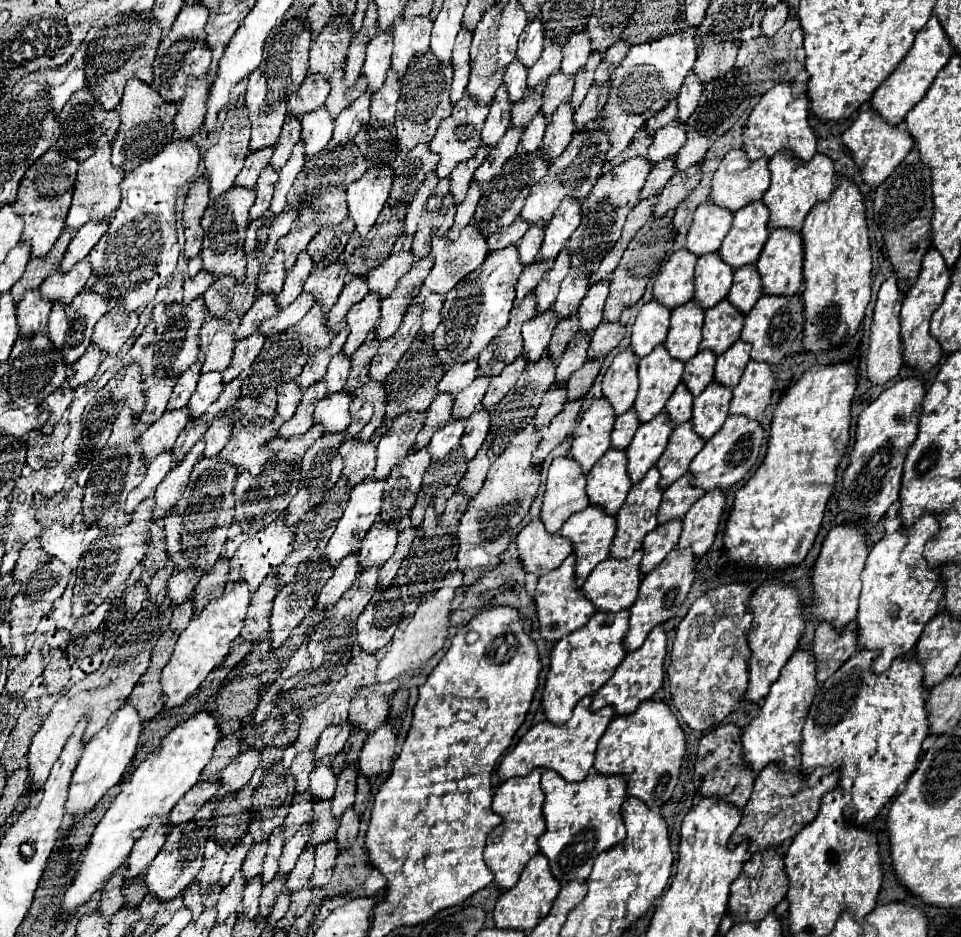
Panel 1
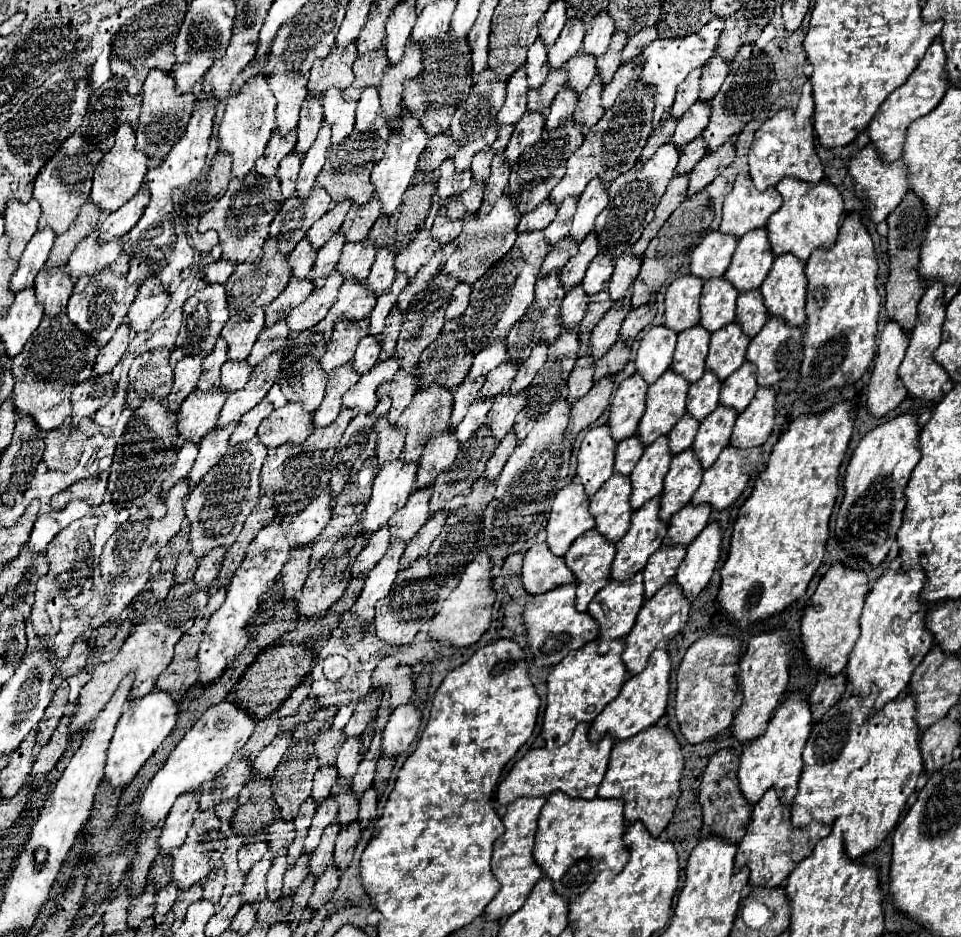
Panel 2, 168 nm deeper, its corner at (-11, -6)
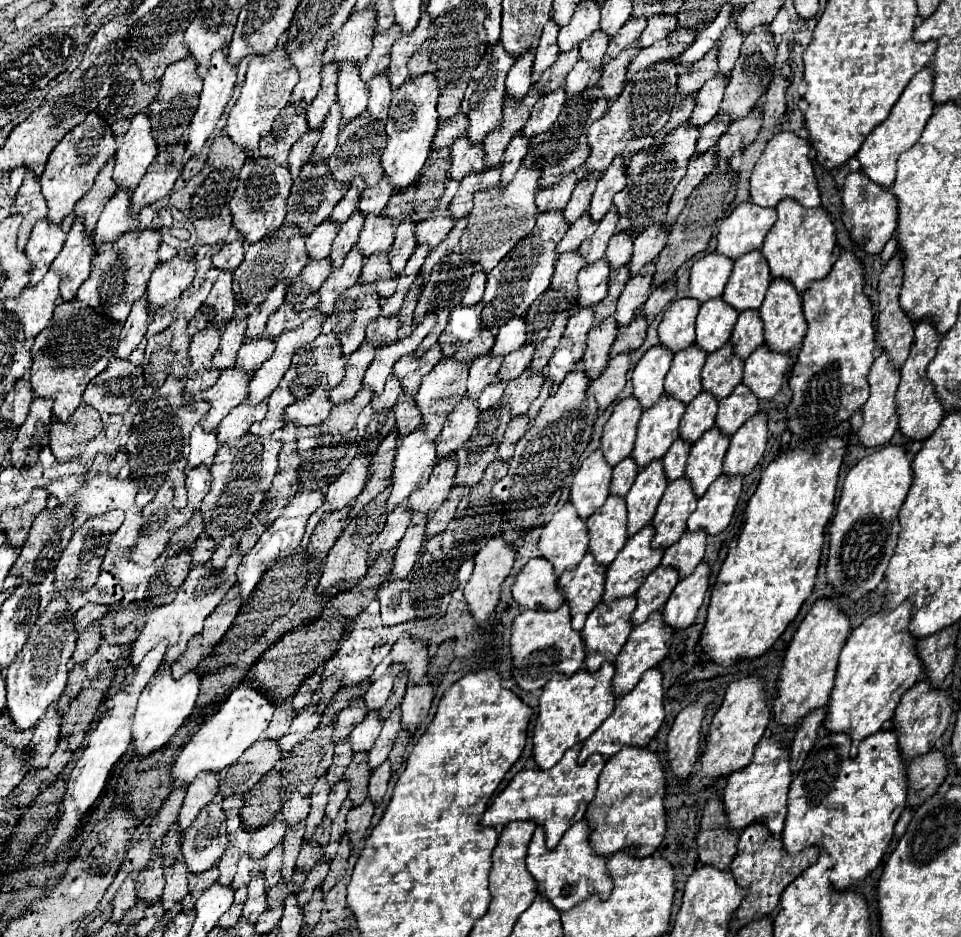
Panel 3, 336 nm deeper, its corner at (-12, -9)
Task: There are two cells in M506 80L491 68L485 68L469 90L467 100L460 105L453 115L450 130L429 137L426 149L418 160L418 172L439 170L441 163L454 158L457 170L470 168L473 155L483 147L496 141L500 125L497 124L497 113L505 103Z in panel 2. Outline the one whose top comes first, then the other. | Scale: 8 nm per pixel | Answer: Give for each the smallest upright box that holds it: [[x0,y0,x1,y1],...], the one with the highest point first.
[[450,68,506,170],[418,130,459,172]]

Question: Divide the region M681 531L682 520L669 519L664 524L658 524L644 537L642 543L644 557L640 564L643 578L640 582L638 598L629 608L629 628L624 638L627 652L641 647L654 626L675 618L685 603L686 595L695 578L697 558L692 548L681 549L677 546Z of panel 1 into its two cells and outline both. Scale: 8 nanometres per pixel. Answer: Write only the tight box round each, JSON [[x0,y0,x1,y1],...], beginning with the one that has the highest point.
[[640,518,682,575],[624,546,697,652]]

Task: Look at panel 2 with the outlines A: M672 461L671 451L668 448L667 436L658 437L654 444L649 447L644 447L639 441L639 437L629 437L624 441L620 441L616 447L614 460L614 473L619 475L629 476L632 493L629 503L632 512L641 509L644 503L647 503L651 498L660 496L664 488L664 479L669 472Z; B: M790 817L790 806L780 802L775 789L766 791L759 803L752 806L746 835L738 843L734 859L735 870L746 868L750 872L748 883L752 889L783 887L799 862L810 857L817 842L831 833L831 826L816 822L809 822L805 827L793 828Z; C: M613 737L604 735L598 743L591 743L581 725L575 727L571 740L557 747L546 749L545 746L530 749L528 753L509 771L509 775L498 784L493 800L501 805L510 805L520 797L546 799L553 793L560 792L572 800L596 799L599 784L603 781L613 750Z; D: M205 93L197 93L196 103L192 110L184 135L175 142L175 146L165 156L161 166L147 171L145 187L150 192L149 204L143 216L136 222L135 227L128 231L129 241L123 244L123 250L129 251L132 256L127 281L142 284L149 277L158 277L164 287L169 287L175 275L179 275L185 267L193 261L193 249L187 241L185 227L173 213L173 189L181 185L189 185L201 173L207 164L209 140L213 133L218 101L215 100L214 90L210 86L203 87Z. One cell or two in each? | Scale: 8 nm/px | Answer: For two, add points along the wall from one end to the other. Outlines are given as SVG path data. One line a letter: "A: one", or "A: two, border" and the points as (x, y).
A: two, border (645, 447), (634, 464), (632, 471), (627, 475)
B: one
C: one
D: one

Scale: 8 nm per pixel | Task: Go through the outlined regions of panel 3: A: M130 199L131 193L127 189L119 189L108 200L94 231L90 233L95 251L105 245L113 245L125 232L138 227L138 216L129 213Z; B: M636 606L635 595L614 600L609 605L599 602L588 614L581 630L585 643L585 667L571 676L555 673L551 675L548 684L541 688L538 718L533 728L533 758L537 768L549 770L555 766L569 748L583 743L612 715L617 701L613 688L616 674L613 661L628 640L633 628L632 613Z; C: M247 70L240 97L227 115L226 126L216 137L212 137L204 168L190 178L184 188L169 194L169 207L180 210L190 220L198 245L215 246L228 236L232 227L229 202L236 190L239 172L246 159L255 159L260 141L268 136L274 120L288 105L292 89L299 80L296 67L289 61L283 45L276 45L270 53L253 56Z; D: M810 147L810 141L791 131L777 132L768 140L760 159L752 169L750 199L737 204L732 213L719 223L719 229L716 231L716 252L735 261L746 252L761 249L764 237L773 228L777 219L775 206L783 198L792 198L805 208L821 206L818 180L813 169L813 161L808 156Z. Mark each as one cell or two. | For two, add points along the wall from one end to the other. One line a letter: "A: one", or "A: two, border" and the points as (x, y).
A: one
B: two, border (612, 662), (607, 660), (594, 670), (584, 668)
C: two, border (223, 131), (243, 149), (246, 158)
D: two, border (750, 198), (754, 203), (761, 206), (774, 207)

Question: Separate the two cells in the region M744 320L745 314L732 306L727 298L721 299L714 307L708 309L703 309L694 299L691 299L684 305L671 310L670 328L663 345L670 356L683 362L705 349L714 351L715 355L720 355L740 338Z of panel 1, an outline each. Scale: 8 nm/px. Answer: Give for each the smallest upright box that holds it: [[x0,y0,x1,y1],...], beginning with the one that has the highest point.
[[700,298,745,355],[663,299,705,362]]

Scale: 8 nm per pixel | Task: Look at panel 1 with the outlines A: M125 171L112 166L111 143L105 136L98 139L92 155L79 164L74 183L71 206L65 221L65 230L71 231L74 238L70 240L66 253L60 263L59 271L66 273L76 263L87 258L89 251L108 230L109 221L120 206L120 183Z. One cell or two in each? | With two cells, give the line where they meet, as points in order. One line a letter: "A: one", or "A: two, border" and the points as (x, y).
A: two, border (108, 221), (91, 220), (86, 222), (75, 234)

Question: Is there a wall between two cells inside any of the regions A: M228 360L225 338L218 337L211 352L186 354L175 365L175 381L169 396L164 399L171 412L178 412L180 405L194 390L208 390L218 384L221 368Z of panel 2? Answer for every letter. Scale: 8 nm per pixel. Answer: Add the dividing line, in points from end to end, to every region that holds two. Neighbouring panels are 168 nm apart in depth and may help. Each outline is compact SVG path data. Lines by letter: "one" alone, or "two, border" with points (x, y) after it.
A: two, border (208, 352), (202, 360), (202, 370), (195, 385), (196, 389)

